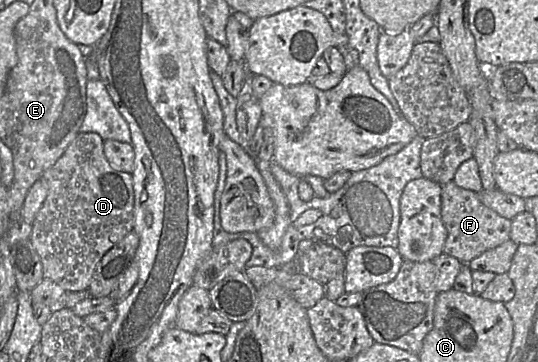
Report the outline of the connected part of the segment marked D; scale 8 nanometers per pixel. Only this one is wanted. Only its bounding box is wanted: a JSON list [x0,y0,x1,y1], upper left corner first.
[30,132,134,292]

